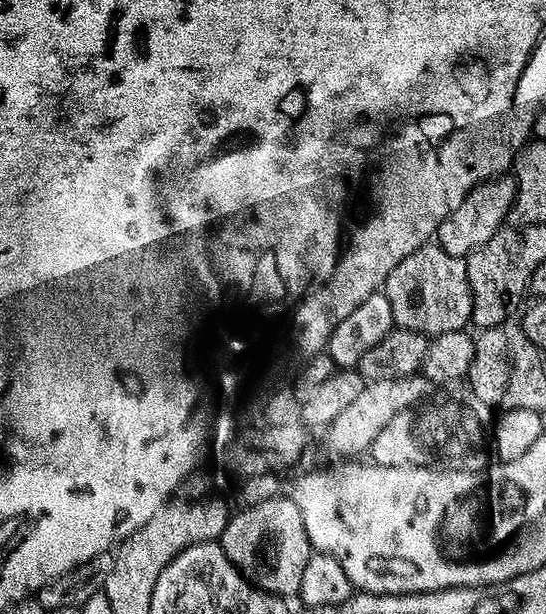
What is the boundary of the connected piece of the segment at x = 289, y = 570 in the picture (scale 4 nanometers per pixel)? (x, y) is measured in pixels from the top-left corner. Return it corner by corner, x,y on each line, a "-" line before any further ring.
289,497
278,499
260,499
251,507
243,507
239,512
228,518
221,536
221,542
225,549
225,557
233,561
237,568
254,587
260,587
270,595
280,597
298,596
301,589
301,576
305,574
305,564
313,553
309,533
305,533
305,520
301,517
301,509

